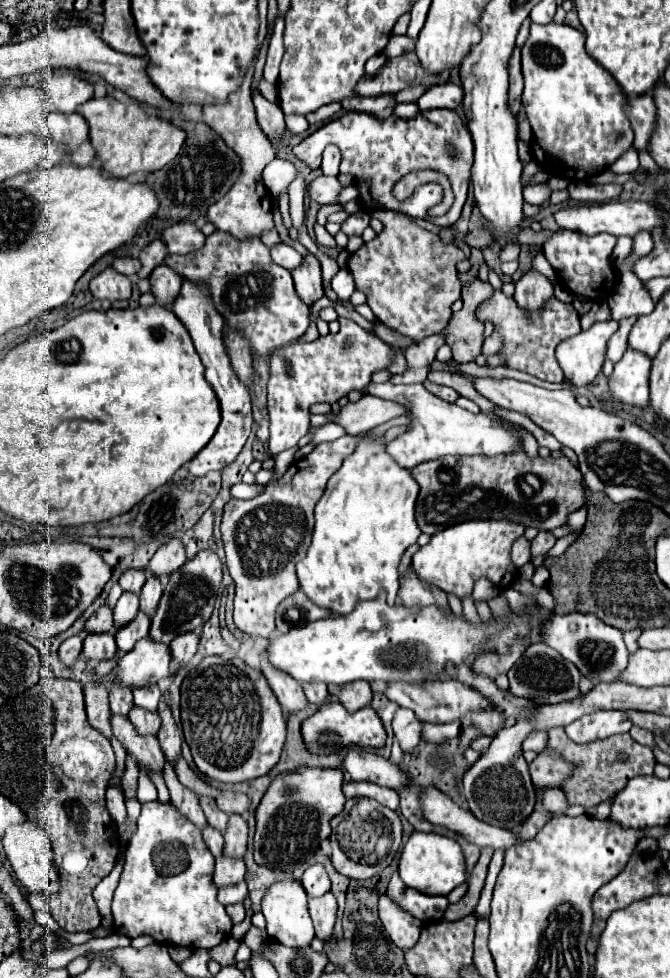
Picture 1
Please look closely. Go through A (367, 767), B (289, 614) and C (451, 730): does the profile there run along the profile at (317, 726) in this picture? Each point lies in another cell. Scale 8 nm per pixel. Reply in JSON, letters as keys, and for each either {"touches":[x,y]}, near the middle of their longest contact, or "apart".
{"A":{"touches":[361,748]},"B":"apart","C":"apart"}

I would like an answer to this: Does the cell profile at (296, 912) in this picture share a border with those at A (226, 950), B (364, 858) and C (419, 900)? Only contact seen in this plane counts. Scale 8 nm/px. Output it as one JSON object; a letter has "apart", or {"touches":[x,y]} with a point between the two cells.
{"A":"apart","B":"apart","C":"apart"}

